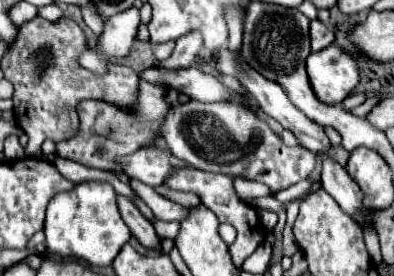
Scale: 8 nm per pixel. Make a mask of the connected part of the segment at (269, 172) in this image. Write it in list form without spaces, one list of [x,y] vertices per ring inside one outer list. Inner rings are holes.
[[[191,100],[187,104],[175,104],[161,128],[161,138],[171,148],[173,156],[189,162],[197,170],[245,176],[247,180],[267,184],[271,192],[305,180],[317,158],[313,152],[301,146],[285,146],[283,140],[255,116],[255,112],[231,102],[205,104]]]

